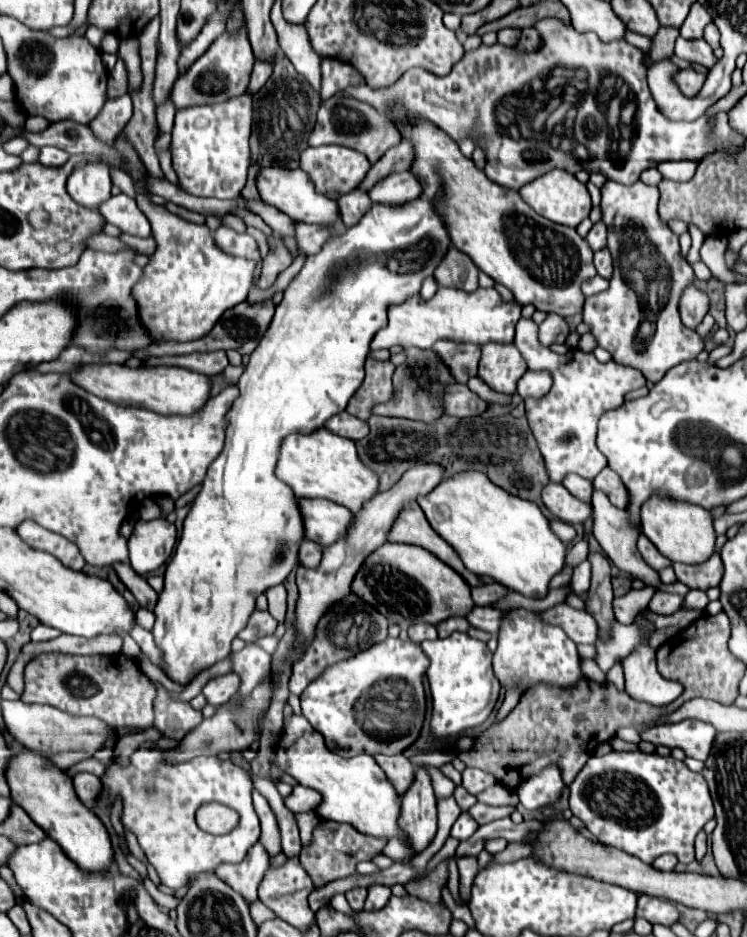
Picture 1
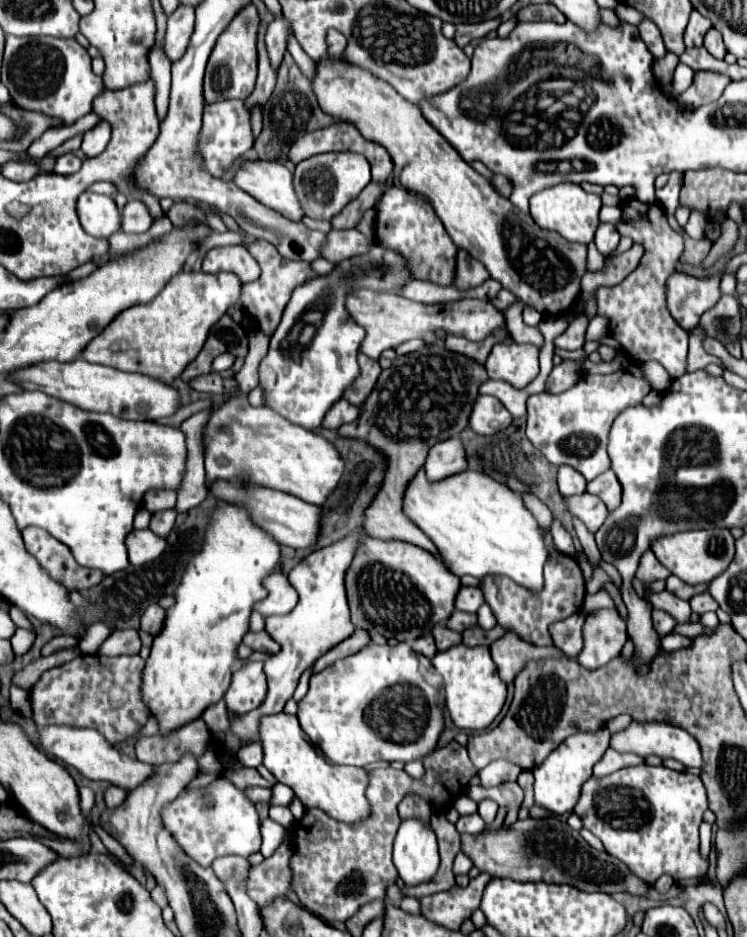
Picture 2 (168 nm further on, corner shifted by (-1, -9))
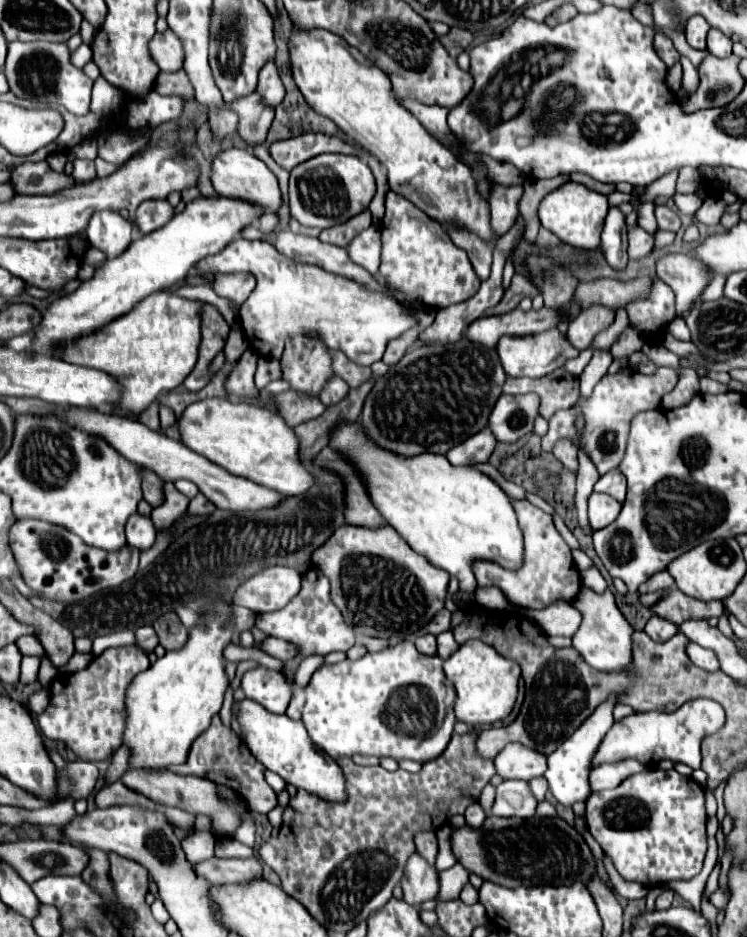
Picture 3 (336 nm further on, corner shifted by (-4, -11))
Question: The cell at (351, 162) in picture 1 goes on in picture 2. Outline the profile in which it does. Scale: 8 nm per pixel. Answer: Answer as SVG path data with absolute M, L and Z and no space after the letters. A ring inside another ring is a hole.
M329 152L311 156L295 166L293 188L303 214L313 220L331 220L371 182L367 158L353 152Z

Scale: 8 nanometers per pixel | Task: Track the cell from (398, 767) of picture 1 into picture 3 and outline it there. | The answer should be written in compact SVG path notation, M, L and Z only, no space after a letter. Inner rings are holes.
M434 830L416 832L416 836L414 836L414 844L416 844L416 850L418 850L430 864L434 864L434 860L436 860L436 852L438 852L438 842L436 842L436 834L434 834Z

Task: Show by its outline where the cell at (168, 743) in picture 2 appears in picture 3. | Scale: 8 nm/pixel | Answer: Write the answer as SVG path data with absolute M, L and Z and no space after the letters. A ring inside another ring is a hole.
M214 716L210 730L202 732L190 746L188 758L184 764L178 766L170 766L172 772L178 774L194 774L194 776L204 776L216 784L228 786L232 788L236 794L240 794L248 804L252 812L260 812L260 814L268 814L274 806L278 806L278 798L276 792L266 784L264 780L264 766L250 754L248 746L232 732L232 728L222 726L220 718Z

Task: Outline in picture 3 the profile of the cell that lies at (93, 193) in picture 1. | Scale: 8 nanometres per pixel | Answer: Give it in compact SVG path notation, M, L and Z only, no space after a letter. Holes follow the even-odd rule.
M96 210L86 228L88 242L108 258L116 258L132 242L132 224L114 210Z

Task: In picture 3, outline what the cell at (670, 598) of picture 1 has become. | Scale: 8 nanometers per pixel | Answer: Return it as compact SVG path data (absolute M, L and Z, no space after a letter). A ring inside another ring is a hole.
M656 614L648 620L648 624L646 624L644 630L646 630L646 634L648 634L650 638L654 638L656 642L666 642L666 640L670 640L674 634L678 634L678 626L676 626L676 624L668 622L668 620L664 620L664 618L656 616Z

